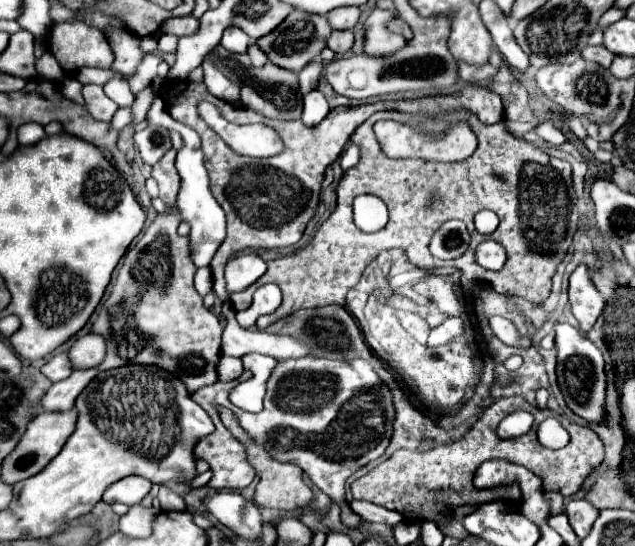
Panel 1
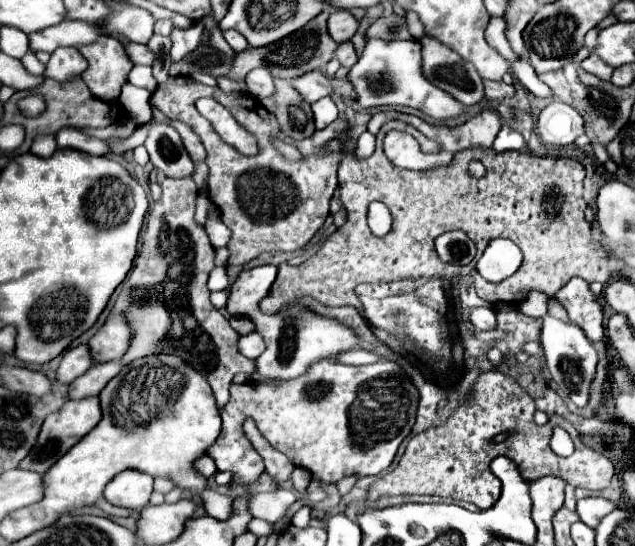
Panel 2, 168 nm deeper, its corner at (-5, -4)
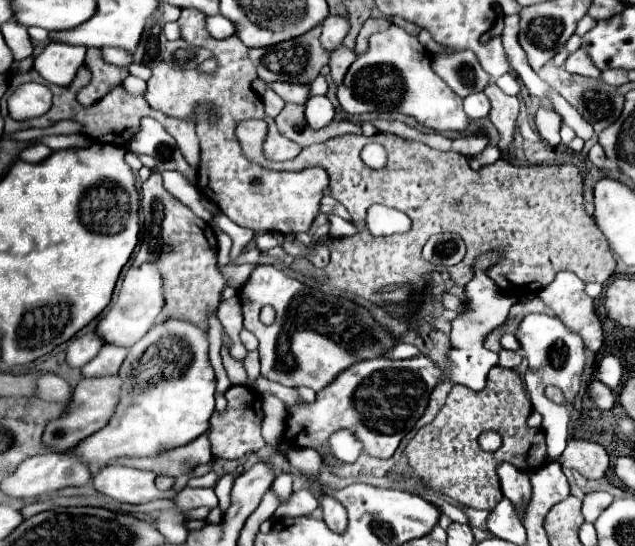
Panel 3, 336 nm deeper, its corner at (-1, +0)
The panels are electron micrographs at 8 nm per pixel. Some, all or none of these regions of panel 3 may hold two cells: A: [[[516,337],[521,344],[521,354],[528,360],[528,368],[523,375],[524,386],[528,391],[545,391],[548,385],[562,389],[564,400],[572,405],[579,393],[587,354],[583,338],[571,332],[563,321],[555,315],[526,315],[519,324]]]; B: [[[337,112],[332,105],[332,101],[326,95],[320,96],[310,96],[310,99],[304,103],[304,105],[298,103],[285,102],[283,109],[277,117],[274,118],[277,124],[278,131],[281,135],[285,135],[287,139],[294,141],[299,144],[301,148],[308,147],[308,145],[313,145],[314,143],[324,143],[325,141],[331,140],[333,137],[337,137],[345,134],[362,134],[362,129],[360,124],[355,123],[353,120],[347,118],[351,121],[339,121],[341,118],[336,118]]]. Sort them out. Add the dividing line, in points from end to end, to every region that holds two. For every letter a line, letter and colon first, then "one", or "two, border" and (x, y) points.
A: one
B: two, border (304, 105), (304, 118), (313, 128), (321, 128), (336, 118)

